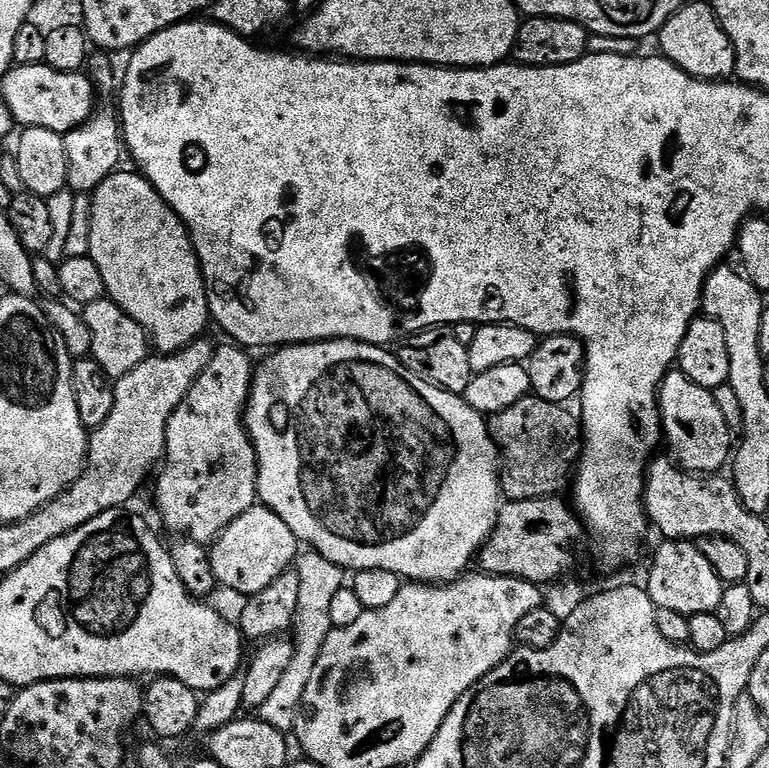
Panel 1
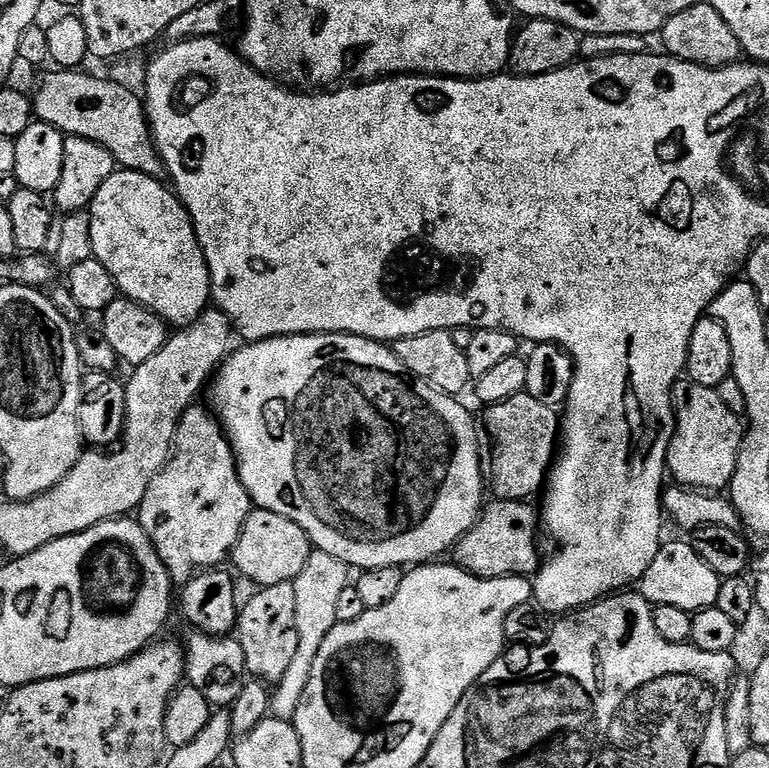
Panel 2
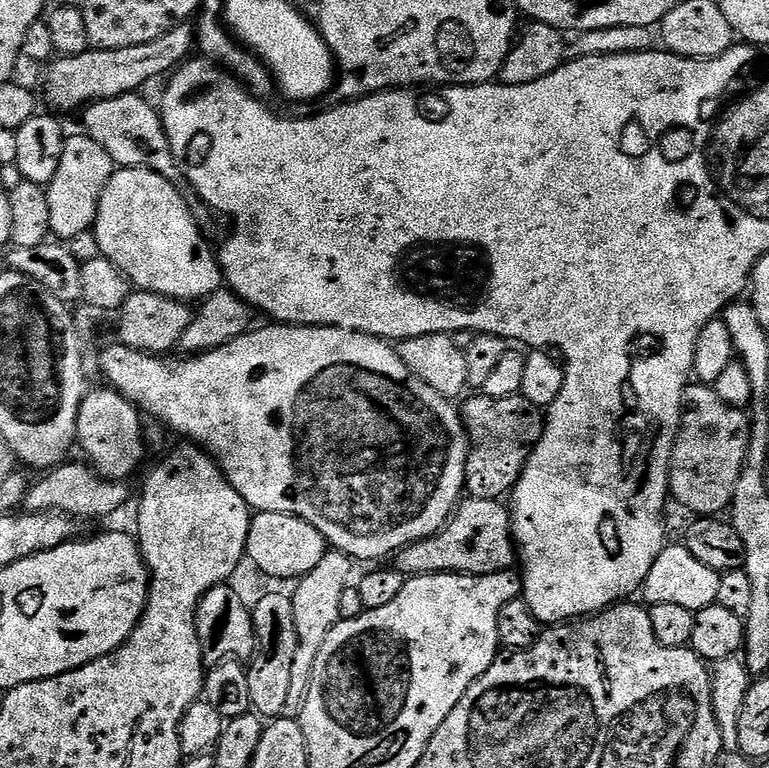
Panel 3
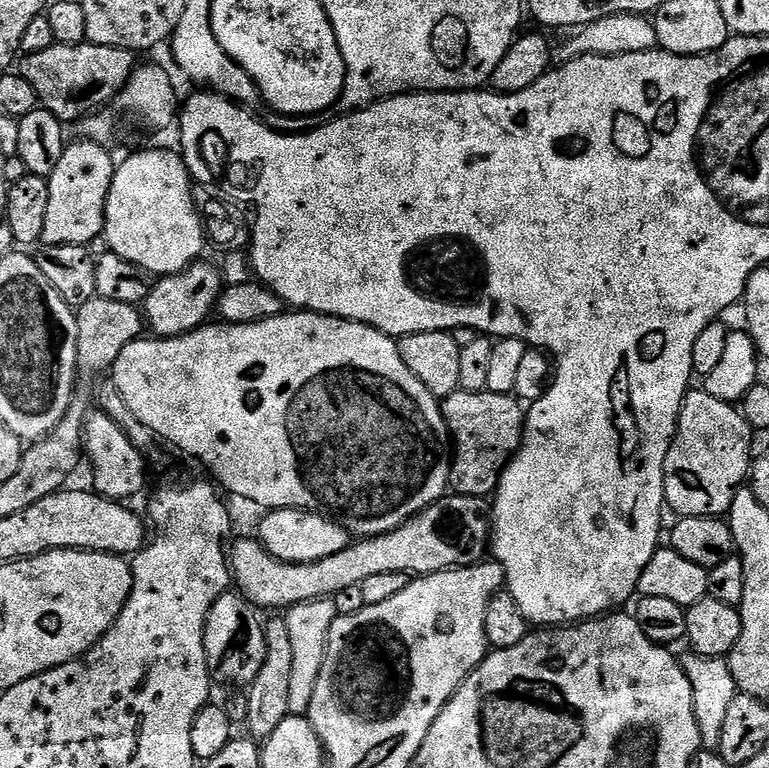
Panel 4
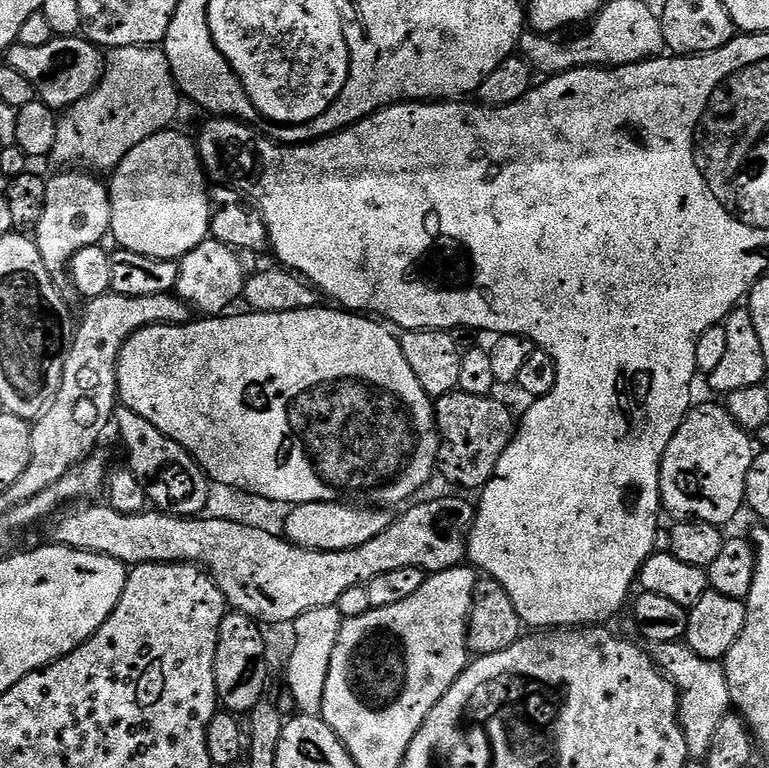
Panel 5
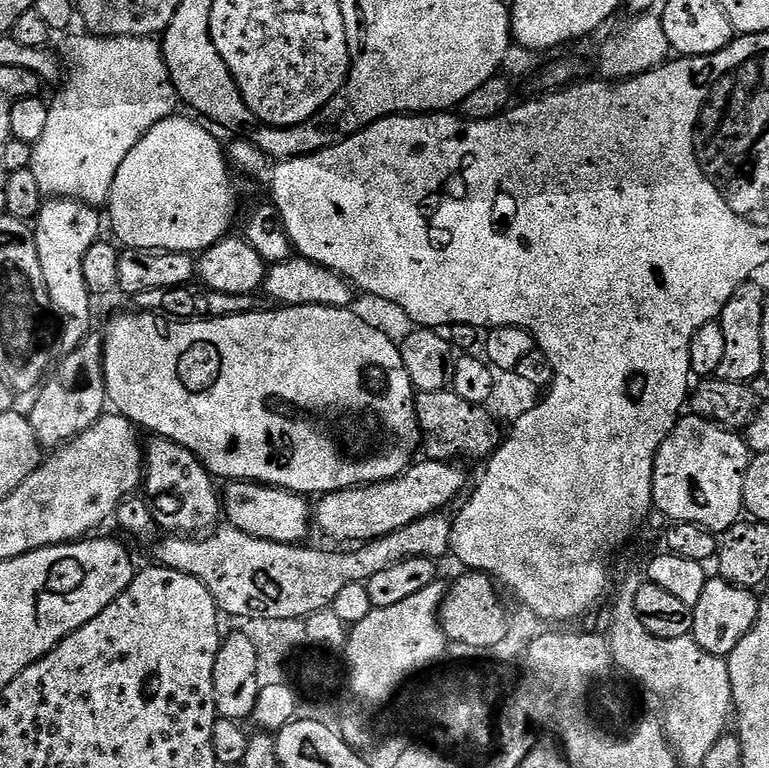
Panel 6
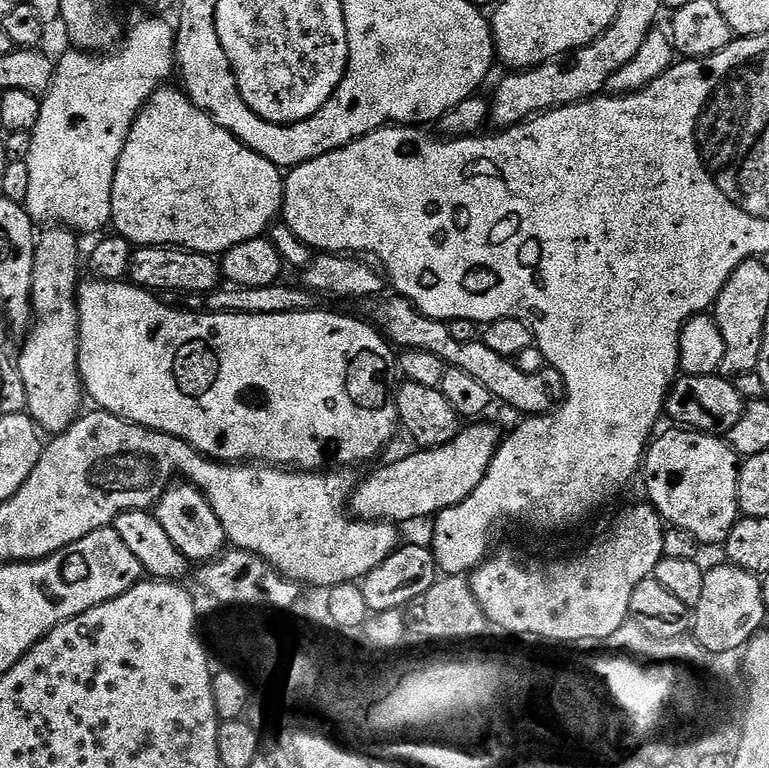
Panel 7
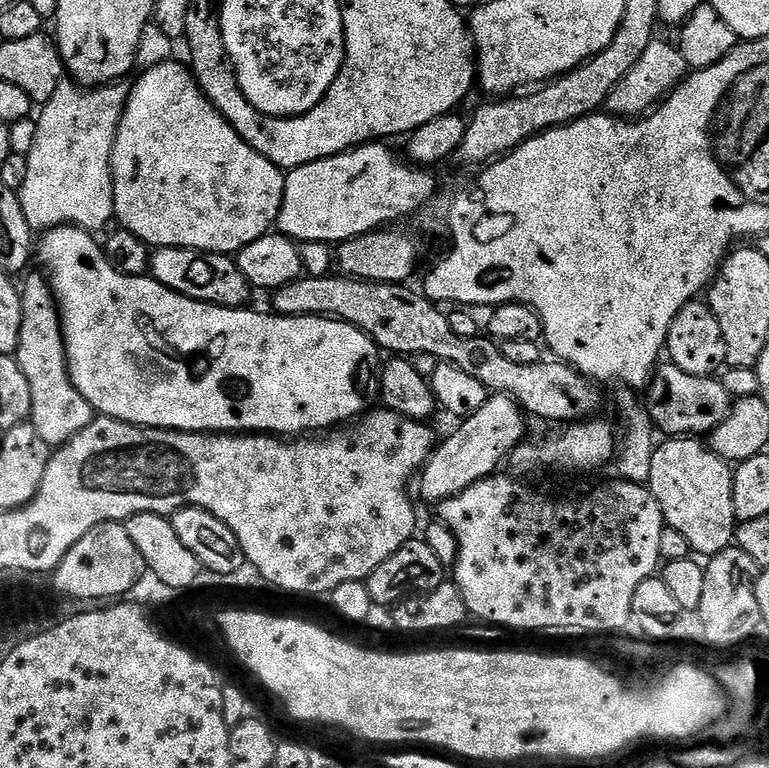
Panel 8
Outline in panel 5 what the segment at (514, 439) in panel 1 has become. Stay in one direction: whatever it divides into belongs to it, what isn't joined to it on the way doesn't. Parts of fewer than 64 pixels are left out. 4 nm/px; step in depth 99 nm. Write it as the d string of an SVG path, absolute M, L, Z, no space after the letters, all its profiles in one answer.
M462 391L451 392L435 397L436 428L440 431L441 446L438 450L439 475L445 476L460 488L482 490L498 466L498 458L514 435L514 416L512 412L492 396L475 396Z

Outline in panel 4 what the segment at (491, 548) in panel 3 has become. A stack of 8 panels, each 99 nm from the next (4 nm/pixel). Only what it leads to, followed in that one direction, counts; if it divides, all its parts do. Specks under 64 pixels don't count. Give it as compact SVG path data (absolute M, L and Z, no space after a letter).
M446 494L402 526L381 536L360 538L349 543L346 550L330 558L322 558L313 564L291 564L274 558L264 549L259 539L240 540L230 548L230 571L235 587L257 609L282 608L289 610L296 604L310 603L311 600L334 598L346 586L360 586L374 574L407 574L410 578L429 576L435 572L445 572L451 568L469 568L481 563L490 552L490 508L479 496L457 496Z

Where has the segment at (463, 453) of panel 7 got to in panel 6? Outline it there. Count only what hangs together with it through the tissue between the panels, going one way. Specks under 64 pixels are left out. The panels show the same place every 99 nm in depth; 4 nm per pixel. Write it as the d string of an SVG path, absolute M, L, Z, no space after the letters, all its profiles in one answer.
M424 458L393 480L323 493L314 504L315 527L317 524L332 540L356 540L352 542L394 534L394 530L402 530L402 526L410 526L418 518L447 509L447 504L464 488L464 472L460 468L463 467L456 462Z

